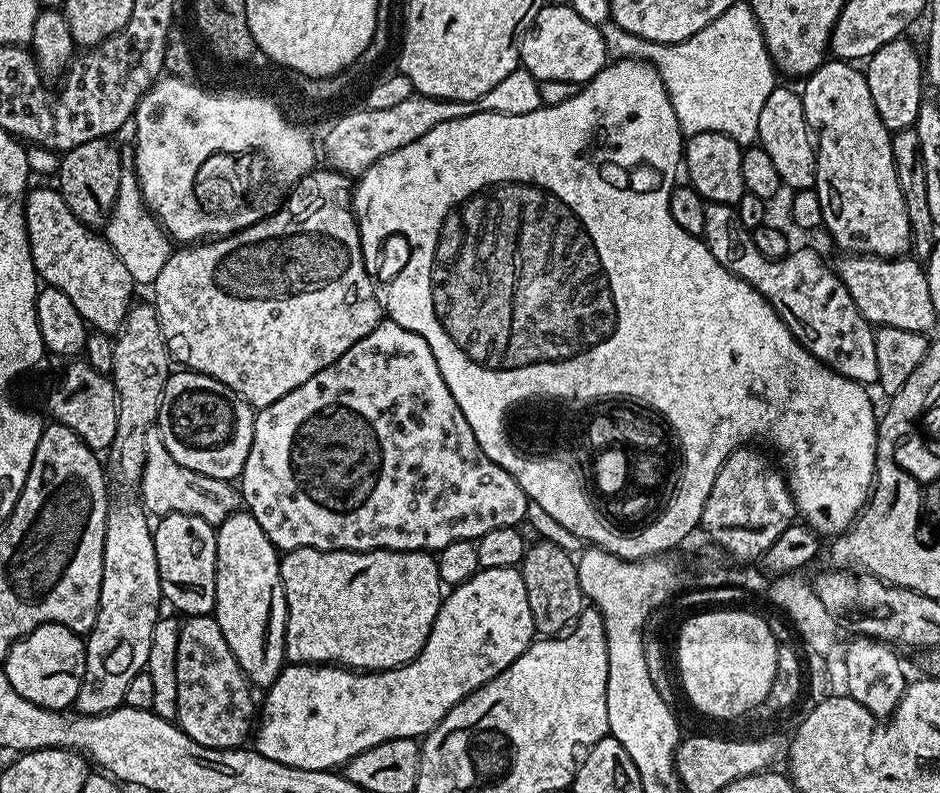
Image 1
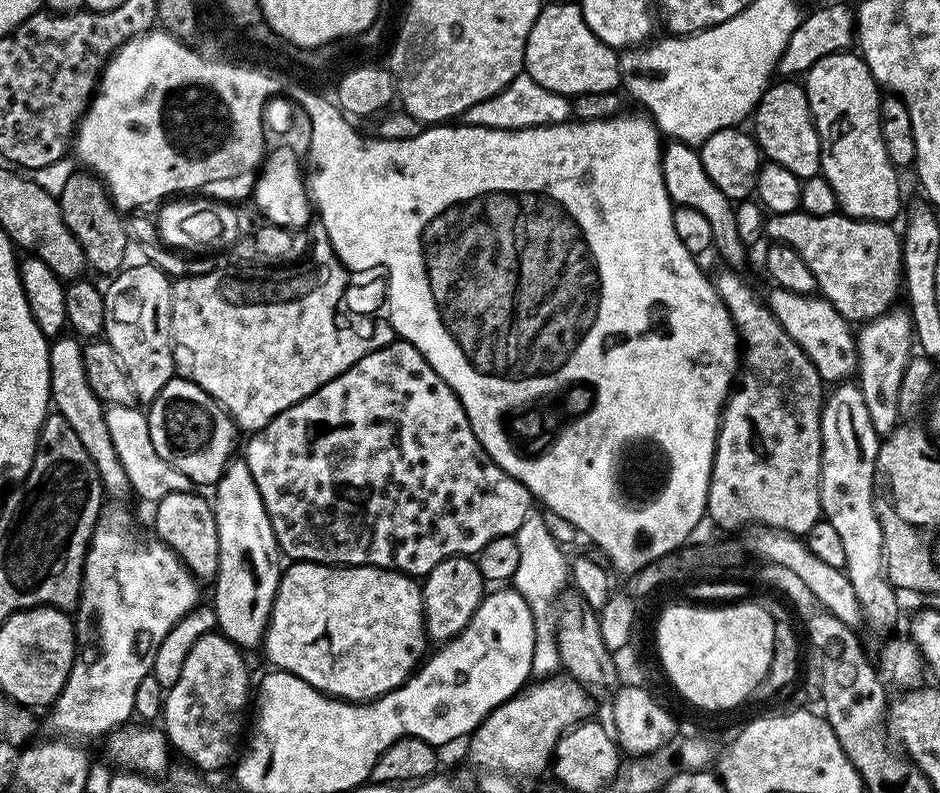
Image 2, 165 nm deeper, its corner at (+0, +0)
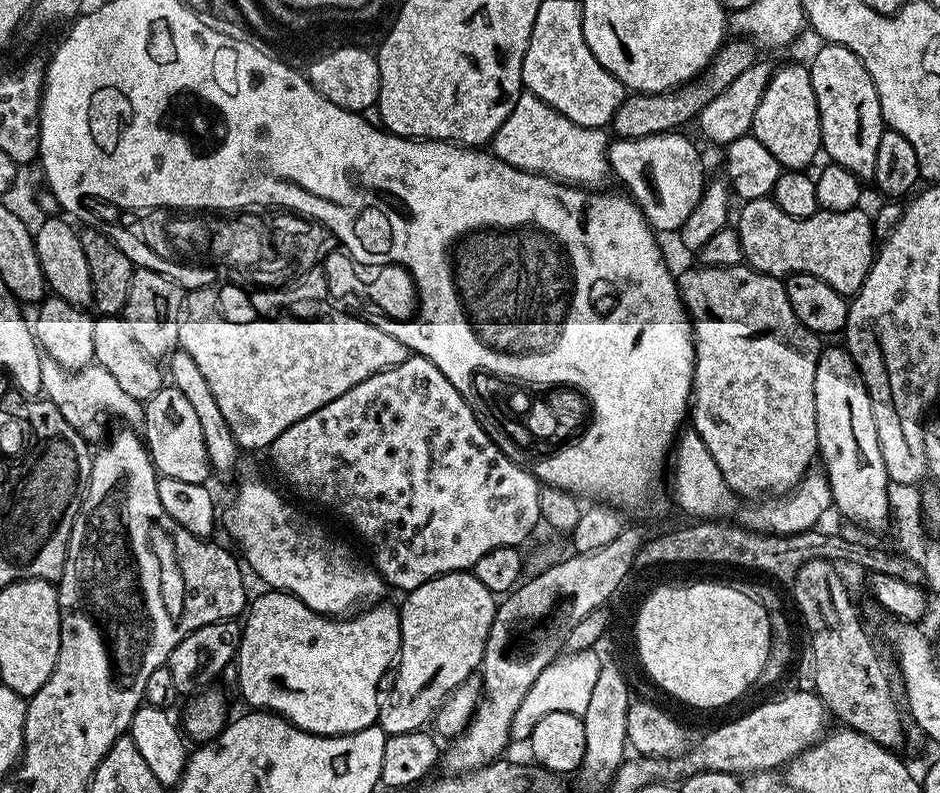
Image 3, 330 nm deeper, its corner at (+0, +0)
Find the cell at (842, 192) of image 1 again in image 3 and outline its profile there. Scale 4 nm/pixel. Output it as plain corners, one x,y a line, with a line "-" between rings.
825,43
820,47
824,48
817,50
816,57
813,58
812,64
810,63
810,71
818,114
820,115
820,143
823,155
828,155
827,159
831,163
850,170
860,177
861,181
871,181
874,174
874,158
878,152
878,142
886,131
884,119
880,116
880,103
876,87
866,66
855,54
846,50
846,46

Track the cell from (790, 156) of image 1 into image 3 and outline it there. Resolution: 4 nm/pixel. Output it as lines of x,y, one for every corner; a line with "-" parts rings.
788,64
773,71
758,106
754,110
750,134
781,166
788,170
804,170
821,151
820,115
812,85
812,73
800,64

